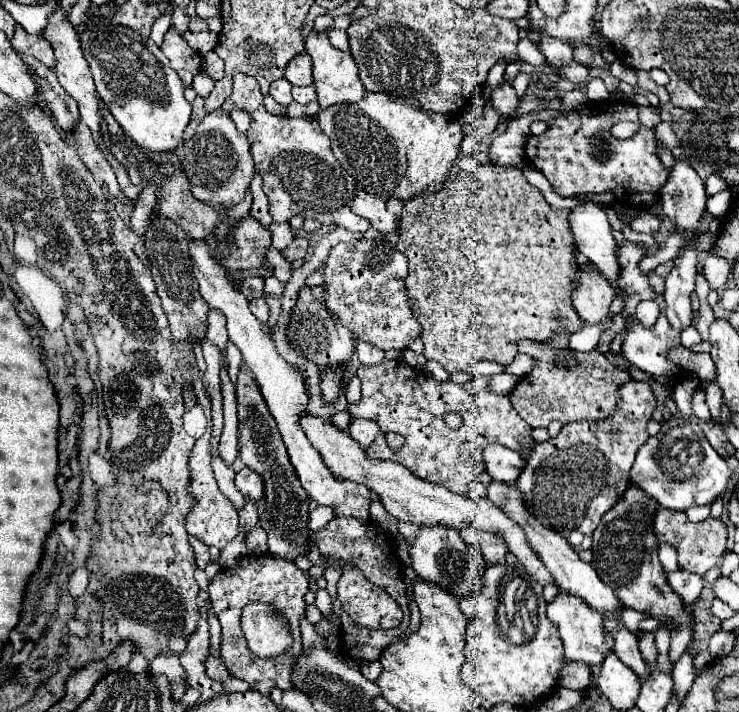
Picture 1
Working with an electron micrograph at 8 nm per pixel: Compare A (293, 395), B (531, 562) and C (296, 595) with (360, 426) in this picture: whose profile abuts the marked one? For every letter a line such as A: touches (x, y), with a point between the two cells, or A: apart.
A: apart
B: touches (356, 441)
C: apart

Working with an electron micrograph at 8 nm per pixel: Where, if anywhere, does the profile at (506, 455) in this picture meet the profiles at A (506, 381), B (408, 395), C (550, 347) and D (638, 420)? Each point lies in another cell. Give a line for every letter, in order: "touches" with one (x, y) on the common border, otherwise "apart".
A: apart
B: touches (500, 444)
C: apart
D: touches (520, 473)

